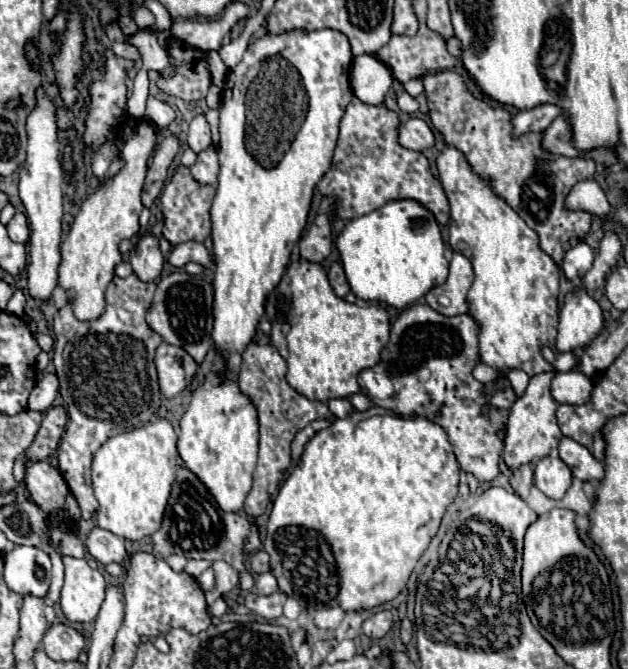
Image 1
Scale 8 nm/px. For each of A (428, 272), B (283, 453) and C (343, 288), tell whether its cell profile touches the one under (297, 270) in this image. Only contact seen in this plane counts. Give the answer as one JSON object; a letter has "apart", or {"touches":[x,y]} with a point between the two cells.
{"A":{"touches":[372,302]},"B":{"touches":[287,381]},"C":{"touches":[331,286]}}

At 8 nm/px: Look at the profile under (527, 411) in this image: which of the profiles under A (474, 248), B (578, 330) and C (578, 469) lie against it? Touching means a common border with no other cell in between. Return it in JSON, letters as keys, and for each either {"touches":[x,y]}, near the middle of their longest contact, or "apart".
{"A":{"touches":[541,372]},"B":"apart","C":{"touches":[558,444]}}

